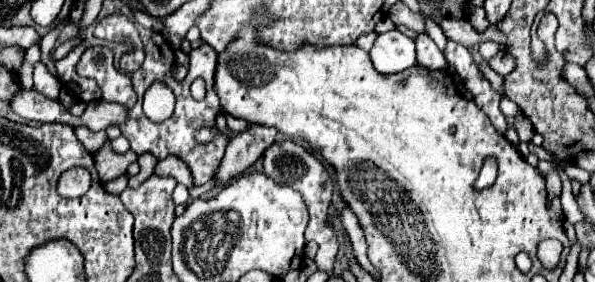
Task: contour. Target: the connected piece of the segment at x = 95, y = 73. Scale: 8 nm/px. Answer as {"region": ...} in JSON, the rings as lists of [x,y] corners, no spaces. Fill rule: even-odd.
{"region":[[[91,47],[87,53],[83,53],[77,73],[83,77],[91,77],[99,83],[103,91],[103,99],[109,103],[121,103],[125,107],[135,105],[135,91],[131,87],[131,79],[123,73],[119,73],[113,67],[113,51],[107,47]],[[103,55],[103,63],[95,63],[95,57]]]}

